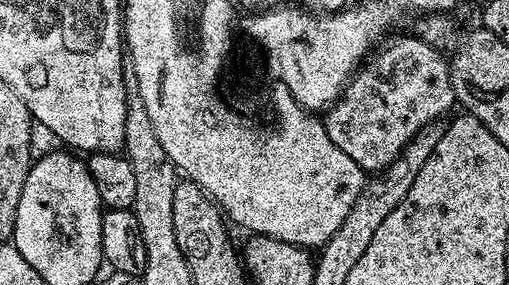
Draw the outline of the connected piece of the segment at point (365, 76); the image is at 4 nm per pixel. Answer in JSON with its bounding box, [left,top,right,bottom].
[322,33,457,173]

